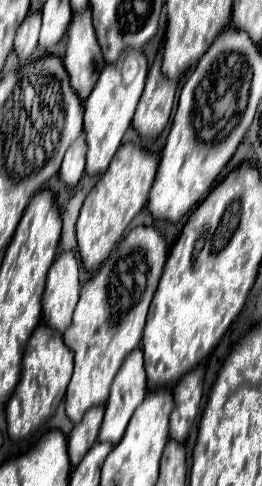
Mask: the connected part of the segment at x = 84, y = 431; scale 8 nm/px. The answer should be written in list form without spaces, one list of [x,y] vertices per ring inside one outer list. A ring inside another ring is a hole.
[[[91,407],[83,421],[75,425],[71,437],[69,437],[69,459],[73,469],[79,465],[79,461],[83,459],[83,455],[91,449],[91,445],[97,441],[97,433],[103,421],[103,407]]]

